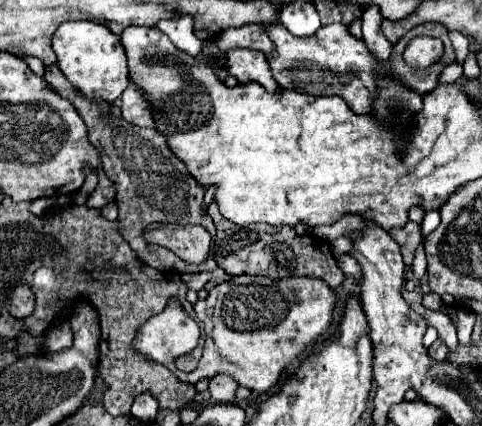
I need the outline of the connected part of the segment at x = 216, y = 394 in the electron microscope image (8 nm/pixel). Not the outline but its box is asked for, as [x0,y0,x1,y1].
[208,374,238,402]

